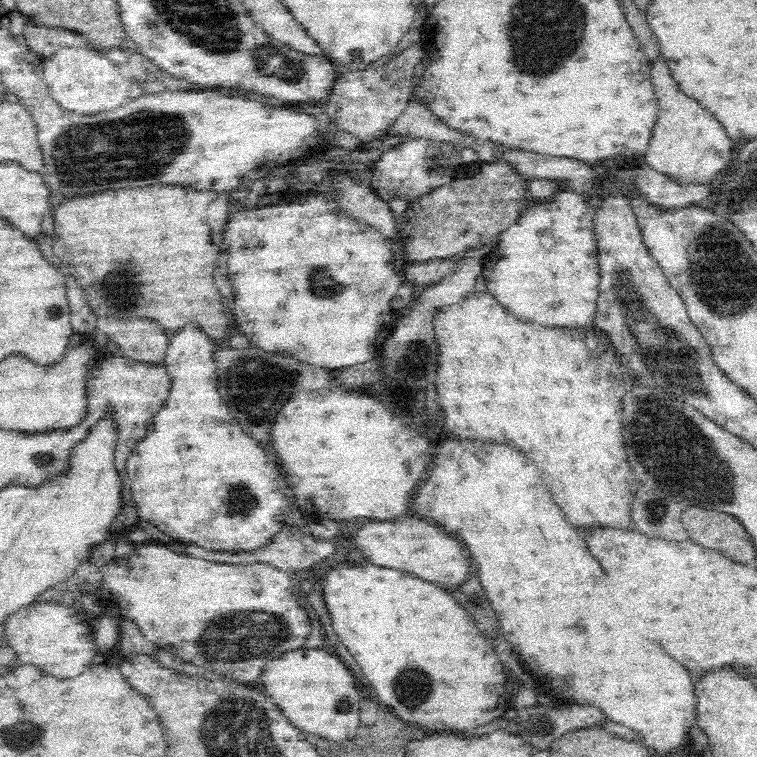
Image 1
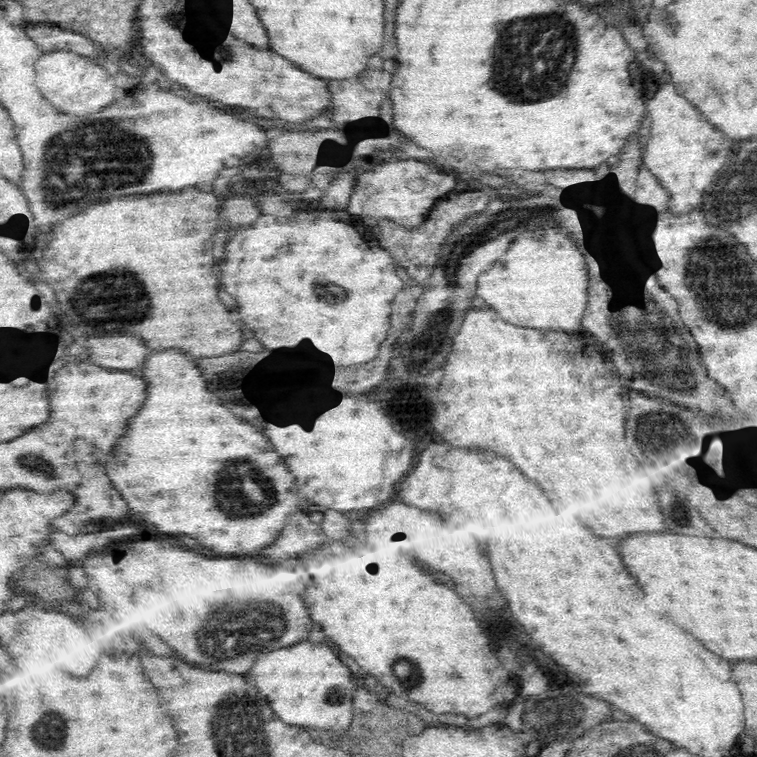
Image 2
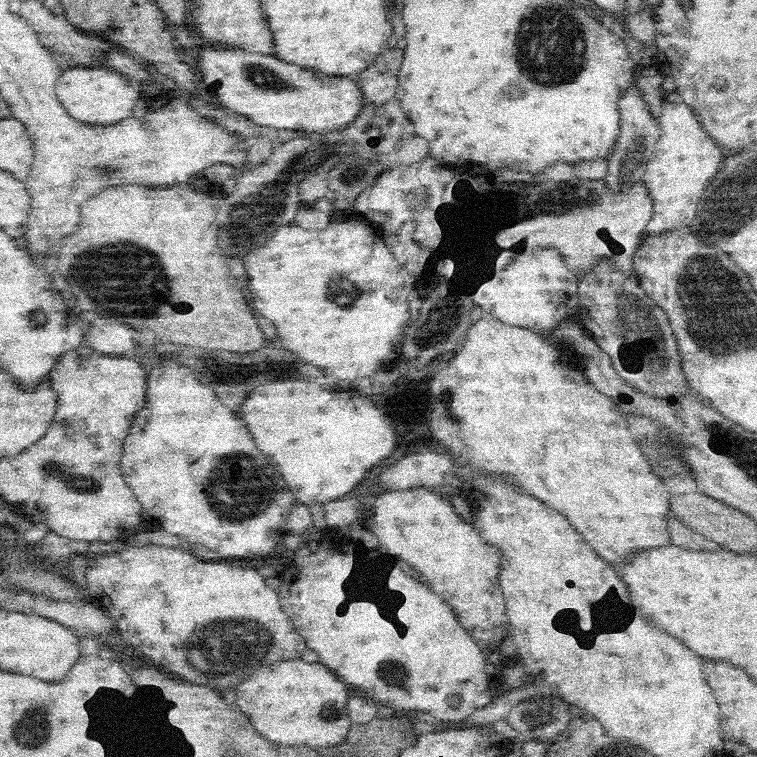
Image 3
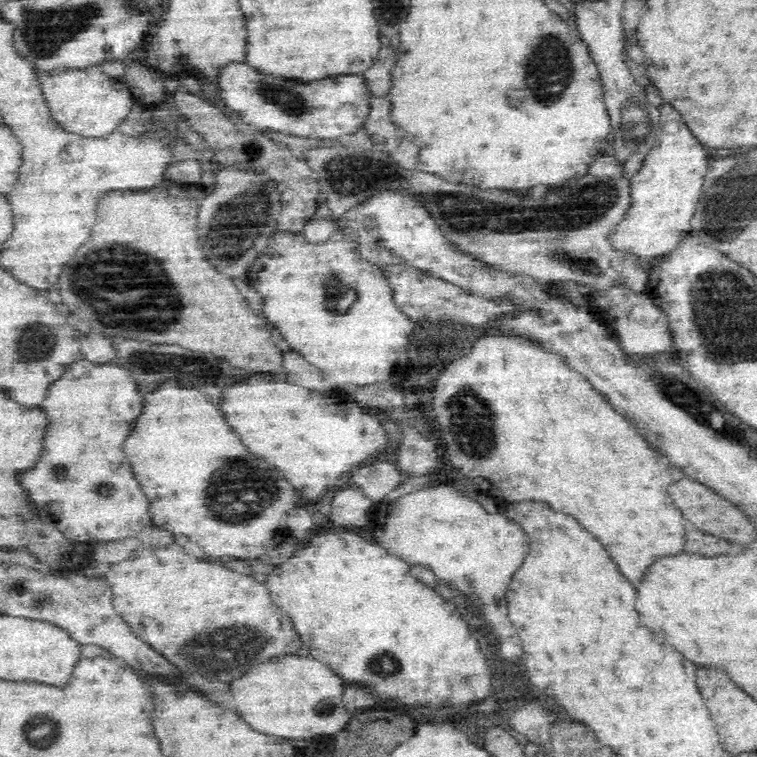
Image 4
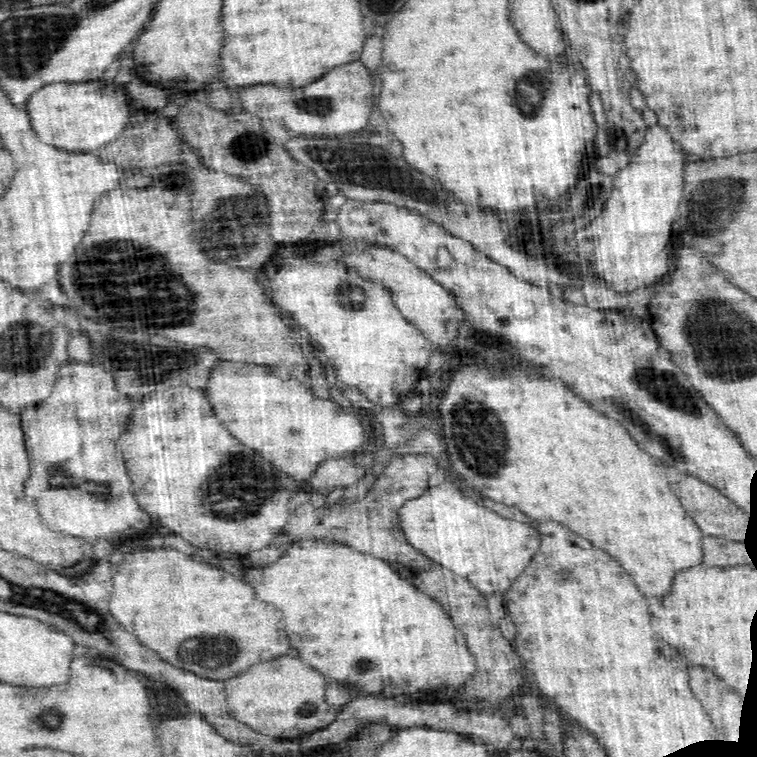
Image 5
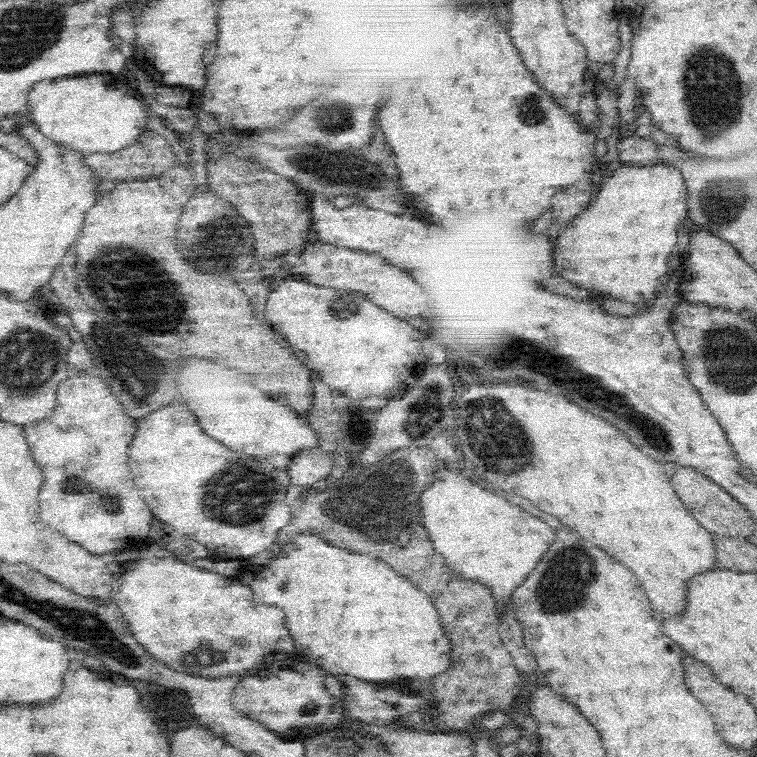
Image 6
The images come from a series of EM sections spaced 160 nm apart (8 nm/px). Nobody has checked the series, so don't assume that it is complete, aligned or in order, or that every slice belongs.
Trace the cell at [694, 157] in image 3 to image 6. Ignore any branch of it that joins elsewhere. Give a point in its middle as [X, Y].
[621, 246]

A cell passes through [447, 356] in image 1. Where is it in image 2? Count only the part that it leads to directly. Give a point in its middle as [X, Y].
[547, 401]

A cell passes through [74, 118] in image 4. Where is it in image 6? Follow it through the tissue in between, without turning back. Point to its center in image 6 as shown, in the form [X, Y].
[92, 115]

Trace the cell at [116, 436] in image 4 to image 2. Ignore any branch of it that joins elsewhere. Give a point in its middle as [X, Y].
[49, 458]

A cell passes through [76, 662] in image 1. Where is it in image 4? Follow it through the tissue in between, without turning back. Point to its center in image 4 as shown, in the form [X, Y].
[15, 649]

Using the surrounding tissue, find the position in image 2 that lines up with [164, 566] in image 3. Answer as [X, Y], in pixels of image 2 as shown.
[161, 564]

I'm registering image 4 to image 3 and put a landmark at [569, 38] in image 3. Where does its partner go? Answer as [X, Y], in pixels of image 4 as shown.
[567, 42]

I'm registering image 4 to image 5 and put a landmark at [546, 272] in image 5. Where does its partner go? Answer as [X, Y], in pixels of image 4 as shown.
[550, 268]

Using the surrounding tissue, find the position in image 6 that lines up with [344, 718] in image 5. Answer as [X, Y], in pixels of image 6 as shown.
[354, 717]

